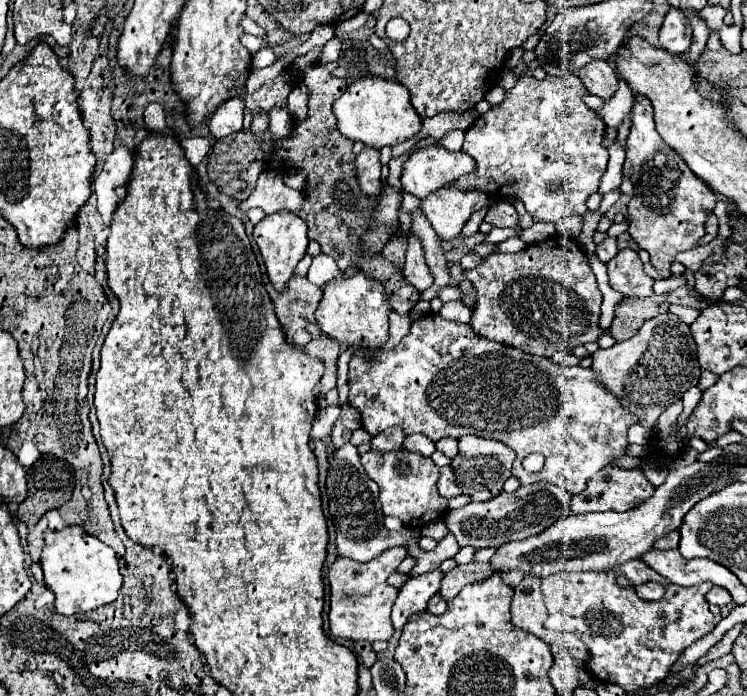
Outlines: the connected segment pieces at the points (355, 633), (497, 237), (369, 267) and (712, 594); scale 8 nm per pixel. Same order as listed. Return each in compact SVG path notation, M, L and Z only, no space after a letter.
M387 549L381 557L369 563L357 563L345 557L337 557L337 561L327 571L327 579L331 585L331 635L351 639L351 641L389 641L395 633L391 623L391 607L397 599L397 589L387 583L387 577L397 571L397 565L407 557L405 549Z
M519 225L511 227L511 229L505 229L505 231L491 231L491 233L485 237L485 241L487 241L487 243L501 243L501 241L505 241L505 239L509 239L509 237L515 237L519 231L521 231Z
M313 65L305 69L303 83L309 89L309 111L305 121L293 125L289 137L273 139L269 129L265 129L261 139L255 137L251 129L237 131L229 137L223 137L213 145L213 151L209 155L209 165L207 165L207 177L213 185L217 185L221 193L235 195L237 191L243 191L247 187L247 183L239 177L239 173L245 171L253 161L262 161L265 163L264 169L275 169L280 173L283 173L286 168L303 169L307 173L307 183L303 189L305 203L301 209L293 213L307 223L309 239L317 241L321 245L321 251L333 257L341 271L345 271L349 265L357 261L361 271L367 277L379 281L385 287L391 309L397 311L399 315L409 315L409 311L419 301L419 291L389 261L385 261L381 253L369 255L369 257L359 255L361 233L369 227L371 211L377 199L363 197L355 175L355 163L353 163L354 142L347 137L341 137L335 123L333 103L347 91L347 81L333 77L325 67Z
M713 587L709 593L707 593L707 601L713 603L713 605L729 605L731 603L731 597L729 597L729 591L727 589L721 589L721 587Z

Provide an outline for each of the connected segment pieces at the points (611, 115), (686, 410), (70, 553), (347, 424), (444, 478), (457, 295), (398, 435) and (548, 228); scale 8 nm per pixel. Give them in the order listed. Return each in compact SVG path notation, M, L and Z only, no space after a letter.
M619 79L617 93L609 101L605 101L605 105L595 113L605 121L607 127L617 127L623 121L623 117L629 117L629 109L633 103L634 95L631 87L623 79Z
M697 385L691 387L691 389L688 389L684 393L682 397L683 411L681 413L681 417L677 419L677 421L679 421L679 427L685 427L685 421L687 421L688 417L699 403L702 398L702 393L703 391L701 391Z
M65 527L63 531L45 531L45 547L41 553L41 569L47 587L55 593L55 609L61 615L75 615L97 609L117 599L121 589L121 573L111 547L85 533L81 527Z
M349 403L341 405L341 417L339 419L341 419L341 425L345 429L355 431L355 429L361 427L361 415L359 415L359 411L353 405L349 405Z
M441 467L441 477L439 477L437 487L439 487L439 493L441 493L443 497L447 497L447 499L461 495L461 489L459 489L457 483L455 483L455 477L453 477L451 467Z
M449 285L449 287L445 287L445 289L439 291L439 299L443 303L447 303L447 301L461 301L463 293L461 293L461 289L457 285Z
M391 427L391 429L385 429L381 431L379 435L375 435L371 439L371 449L379 449L381 453L389 453L393 449L401 449L403 447L403 441L405 441L405 433L401 427Z
M533 223L529 229L523 229L519 237L521 237L527 245L533 245L533 243L545 241L545 239L551 237L553 233L555 233L555 225L553 225L553 223Z

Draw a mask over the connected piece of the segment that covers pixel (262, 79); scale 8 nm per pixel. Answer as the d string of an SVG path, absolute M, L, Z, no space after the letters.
M283 61L271 65L271 67L265 67L265 69L253 69L251 75L249 75L249 79L247 79L247 83L245 83L245 87L249 87L249 91L245 91L245 93L249 95L249 93L257 91L259 85L271 81L271 79L281 71L281 69L283 69Z

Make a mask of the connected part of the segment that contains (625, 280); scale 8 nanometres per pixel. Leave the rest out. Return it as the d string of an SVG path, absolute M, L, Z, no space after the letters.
M621 249L615 259L607 263L609 285L627 297L651 297L653 281L645 271L643 263L633 249Z

